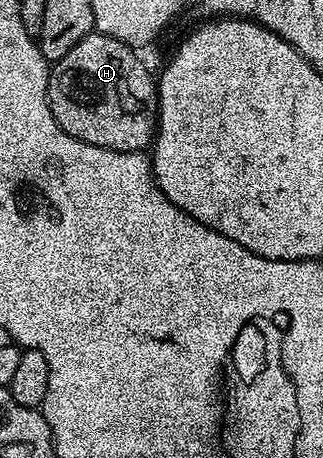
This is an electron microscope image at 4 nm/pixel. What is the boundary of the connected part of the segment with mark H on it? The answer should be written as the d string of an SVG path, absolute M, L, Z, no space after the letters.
M96 30L71 46L49 73L49 109L67 134L116 152L145 152L157 131L157 82L138 53Z

